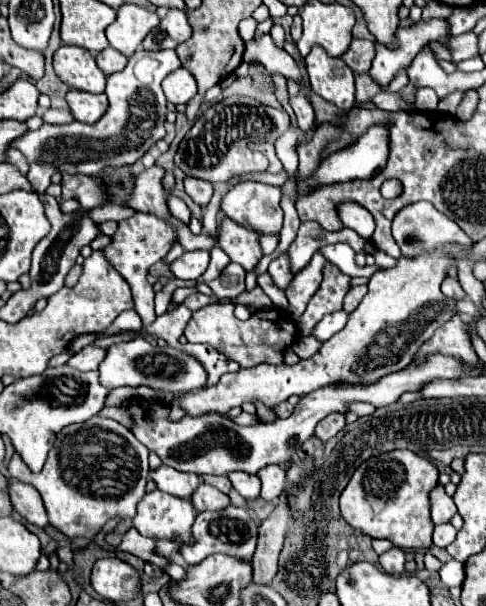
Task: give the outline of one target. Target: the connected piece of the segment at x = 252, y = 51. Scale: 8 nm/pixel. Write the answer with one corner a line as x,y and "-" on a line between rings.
263,35
257,41
245,43
245,57
243,57
243,61
251,63
253,59
261,61
267,67
269,73
279,71
285,79
295,81
301,89
305,89
305,83
303,83
299,67
295,65
295,61
291,59
291,55
287,55
285,49
275,47
271,35

